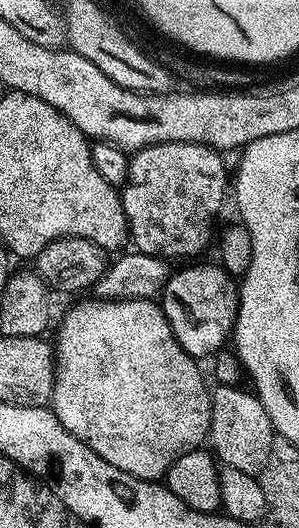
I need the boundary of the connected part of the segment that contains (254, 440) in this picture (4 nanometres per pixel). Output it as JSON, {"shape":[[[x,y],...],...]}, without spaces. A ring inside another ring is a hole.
{"shape":[[[214,386],[211,391],[211,421],[208,442],[213,443],[211,451],[224,466],[240,469],[243,473],[260,476],[267,465],[267,456],[275,446],[275,432],[267,409],[259,402],[256,394],[244,386]]]}

